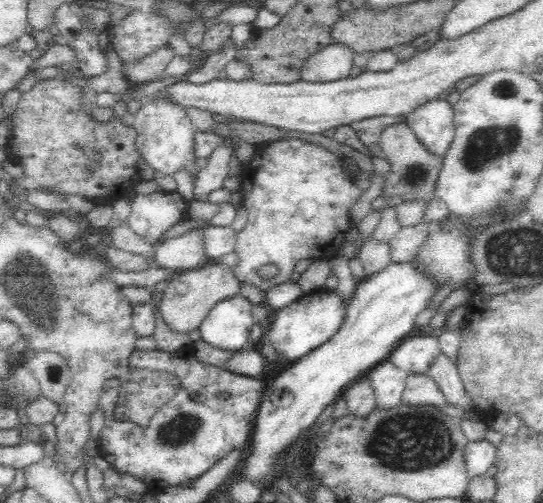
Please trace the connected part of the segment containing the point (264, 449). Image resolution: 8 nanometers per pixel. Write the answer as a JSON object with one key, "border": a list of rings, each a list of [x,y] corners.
{"border":[[[413,261],[389,264],[385,270],[358,282],[348,302],[343,324],[327,342],[296,360],[274,377],[264,390],[250,436],[251,452],[245,458],[242,478],[265,482],[273,478],[275,460],[287,446],[302,441],[307,430],[328,405],[335,403],[345,388],[367,374],[378,363],[388,360],[397,345],[414,332],[417,314],[425,310],[435,296],[433,279],[425,277]]]}

